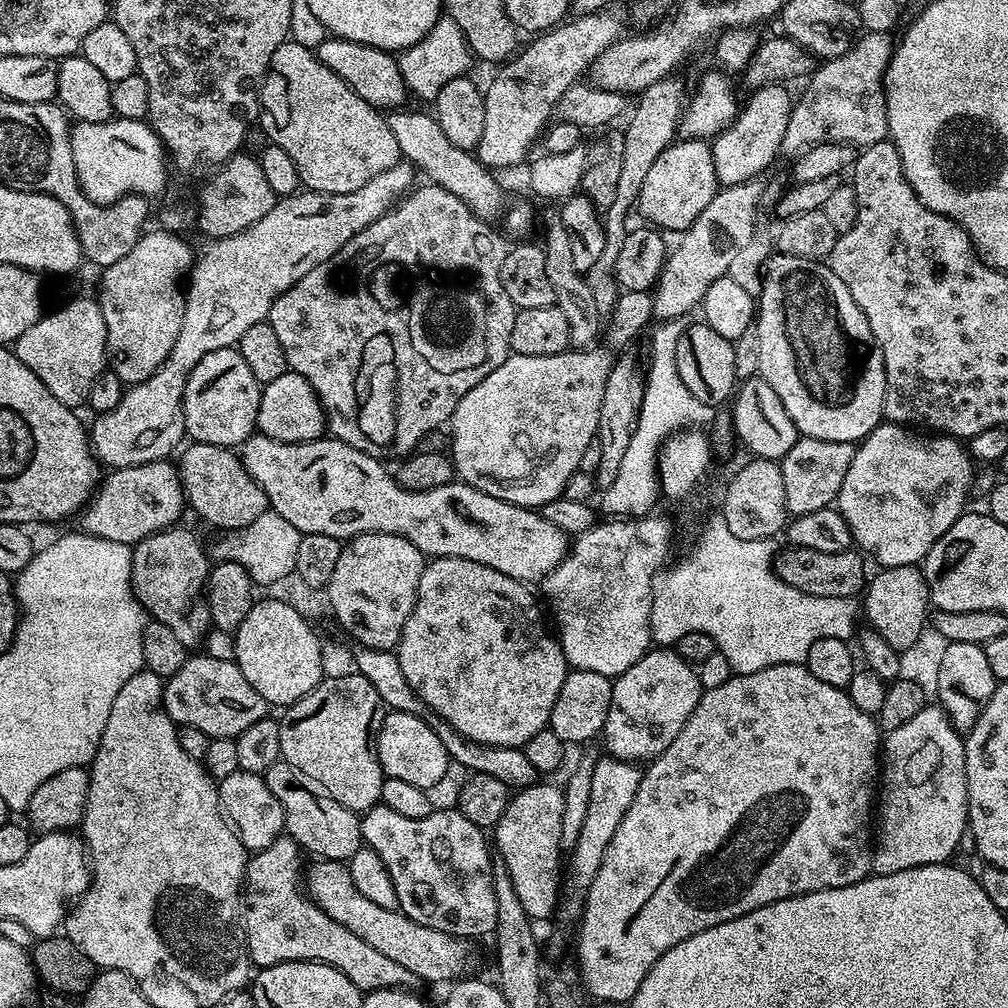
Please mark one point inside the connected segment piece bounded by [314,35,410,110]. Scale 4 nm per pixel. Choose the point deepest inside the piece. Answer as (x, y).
(375, 75)

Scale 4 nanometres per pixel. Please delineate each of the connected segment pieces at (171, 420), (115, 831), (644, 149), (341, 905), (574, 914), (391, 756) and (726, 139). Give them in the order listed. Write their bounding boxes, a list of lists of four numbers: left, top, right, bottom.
[[90,162,418,469],[62,670,250,1004],[585,74,688,316],[306,859,472,982],[558,754,644,924],[376,711,450,790],[711,83,794,188]]

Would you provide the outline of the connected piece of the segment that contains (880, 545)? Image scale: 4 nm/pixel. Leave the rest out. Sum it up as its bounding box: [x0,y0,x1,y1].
[834,422,974,568]

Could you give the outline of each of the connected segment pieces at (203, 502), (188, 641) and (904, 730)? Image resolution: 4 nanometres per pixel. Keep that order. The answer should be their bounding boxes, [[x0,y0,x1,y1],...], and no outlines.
[[178,442,269,530],[132,526,214,650],[872,706,968,876]]

